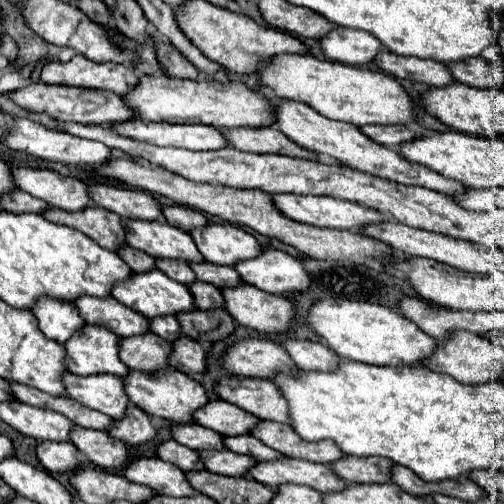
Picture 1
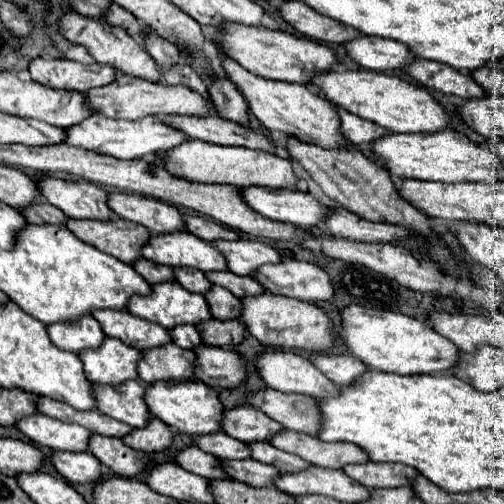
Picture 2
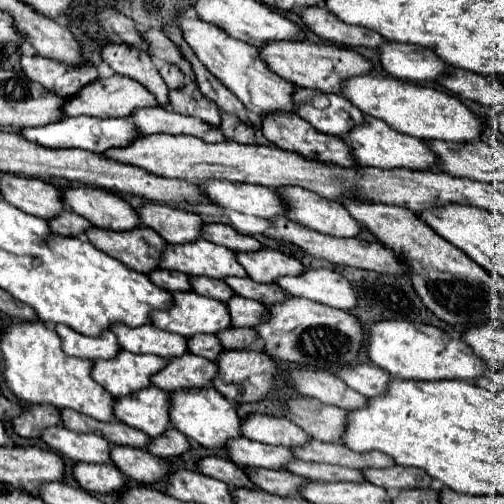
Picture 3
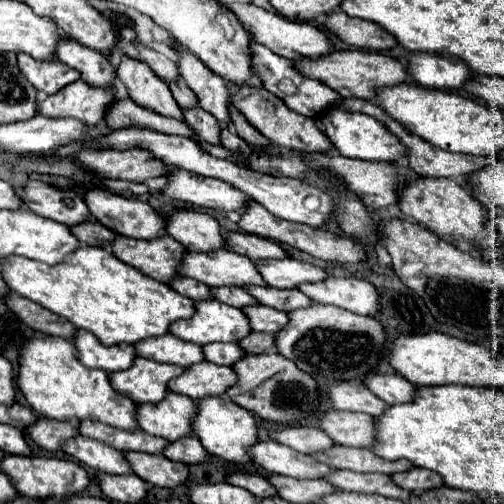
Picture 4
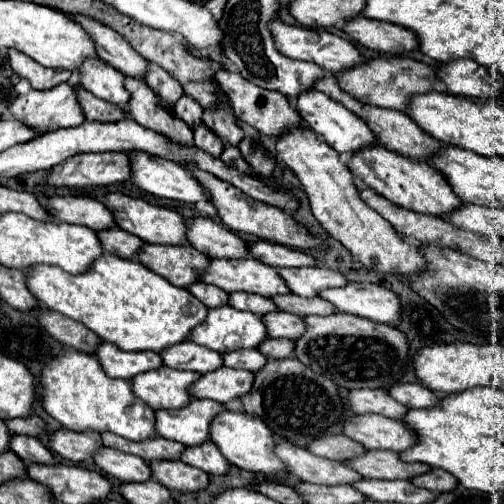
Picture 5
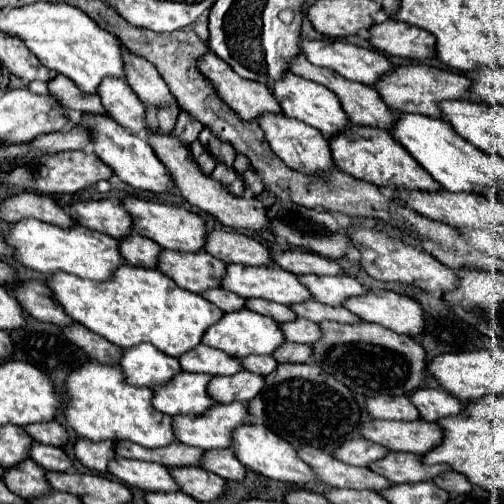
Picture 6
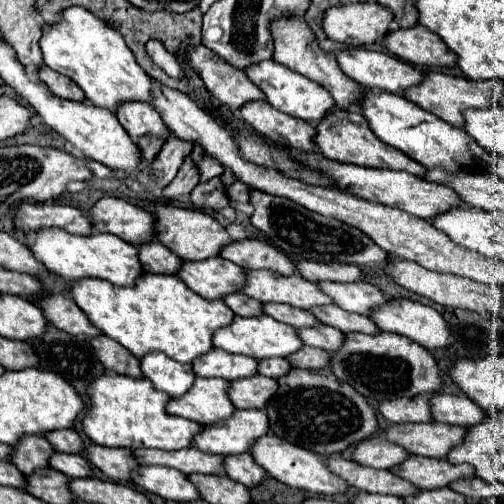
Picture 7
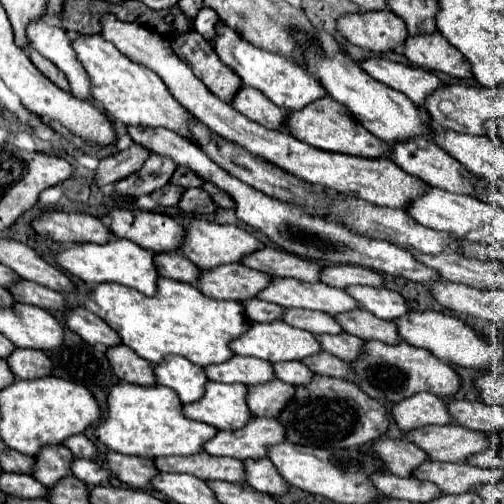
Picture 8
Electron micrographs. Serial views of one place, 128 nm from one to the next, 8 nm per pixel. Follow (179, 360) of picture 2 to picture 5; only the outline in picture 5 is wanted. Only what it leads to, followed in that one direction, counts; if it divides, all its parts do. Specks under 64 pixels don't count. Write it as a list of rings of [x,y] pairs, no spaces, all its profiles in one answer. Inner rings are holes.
[[[218,368],[216,372],[204,374],[196,384],[192,384],[194,398],[210,398],[216,402],[230,402],[238,396],[244,396],[252,388],[254,374],[248,370],[234,368]]]

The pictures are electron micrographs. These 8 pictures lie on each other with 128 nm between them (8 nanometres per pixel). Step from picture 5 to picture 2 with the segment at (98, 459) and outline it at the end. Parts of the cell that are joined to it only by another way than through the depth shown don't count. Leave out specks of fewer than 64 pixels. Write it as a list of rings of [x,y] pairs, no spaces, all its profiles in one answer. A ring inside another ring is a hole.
[[[44,414],[28,416],[18,422],[18,428],[36,444],[64,452],[88,452],[92,432],[78,424],[66,424]]]

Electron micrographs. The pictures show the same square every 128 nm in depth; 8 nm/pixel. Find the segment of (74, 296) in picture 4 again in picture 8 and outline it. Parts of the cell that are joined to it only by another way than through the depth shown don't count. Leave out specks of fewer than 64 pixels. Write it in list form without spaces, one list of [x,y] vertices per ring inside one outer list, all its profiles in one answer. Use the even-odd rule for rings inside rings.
[[[170,278],[158,280],[158,294],[152,298],[122,284],[98,284],[92,296],[100,306],[98,316],[120,334],[126,346],[152,364],[160,364],[164,356],[184,356],[204,368],[228,362],[234,356],[230,340],[240,338],[252,326],[240,302],[208,298],[194,284]]]

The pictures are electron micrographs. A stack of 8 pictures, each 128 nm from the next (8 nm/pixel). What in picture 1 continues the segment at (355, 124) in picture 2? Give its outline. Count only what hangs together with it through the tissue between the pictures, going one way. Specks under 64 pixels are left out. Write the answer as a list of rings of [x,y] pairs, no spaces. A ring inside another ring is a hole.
[[[362,126],[360,130],[364,130],[370,140],[380,142],[380,144],[390,146],[390,148],[392,146],[398,148],[400,144],[416,138],[414,132],[410,128],[406,128],[406,126]]]

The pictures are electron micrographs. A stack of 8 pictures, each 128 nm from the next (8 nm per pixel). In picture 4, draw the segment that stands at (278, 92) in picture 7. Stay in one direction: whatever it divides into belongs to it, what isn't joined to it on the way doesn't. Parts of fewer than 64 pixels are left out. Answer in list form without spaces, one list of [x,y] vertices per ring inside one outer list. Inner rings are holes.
[[[334,108],[332,112],[324,112],[316,118],[318,126],[324,130],[332,146],[346,158],[358,158],[358,160],[376,160],[376,162],[396,162],[404,156],[404,146],[396,140],[396,136],[378,120],[366,114],[348,112]]]

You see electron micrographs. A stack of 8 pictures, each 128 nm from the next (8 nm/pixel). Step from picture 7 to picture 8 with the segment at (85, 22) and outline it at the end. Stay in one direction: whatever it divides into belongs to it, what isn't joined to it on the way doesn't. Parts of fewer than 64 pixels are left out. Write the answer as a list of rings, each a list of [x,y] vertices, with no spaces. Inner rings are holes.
[[[78,36],[72,42],[78,60],[84,64],[86,72],[92,78],[92,96],[102,104],[102,108],[118,122],[126,126],[140,126],[140,128],[168,128],[180,136],[184,136],[188,142],[198,144],[190,126],[194,116],[184,110],[168,92],[160,76],[156,76],[152,70],[134,64],[128,60],[116,46],[112,46],[102,36]]]

